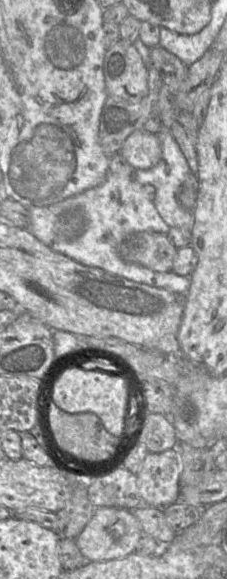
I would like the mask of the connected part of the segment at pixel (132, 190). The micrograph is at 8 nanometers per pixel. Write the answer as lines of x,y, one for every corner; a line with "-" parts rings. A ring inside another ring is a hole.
126,163
119,173
108,172
98,186
49,206
29,207
30,224
28,230
52,250
91,267
101,268
128,280
170,290
185,295
191,285
190,277
180,276
173,271
157,272
138,264
128,263
119,255
121,243
131,234
153,231
167,234
170,227
159,215
153,203
155,194
147,194
142,179
135,177
136,168
-
81,210
86,219
86,229
77,238
70,239
60,232
60,216

